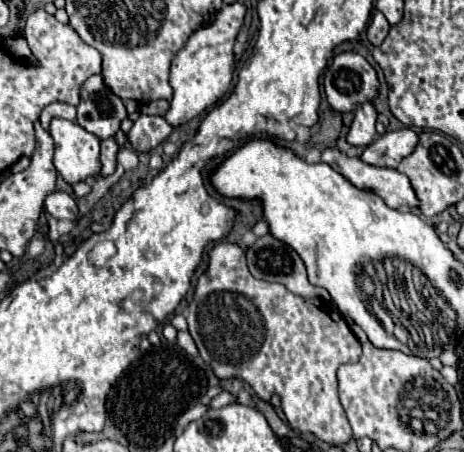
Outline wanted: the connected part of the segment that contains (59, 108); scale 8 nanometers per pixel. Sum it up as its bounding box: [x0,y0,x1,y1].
[40,103,76,129]

